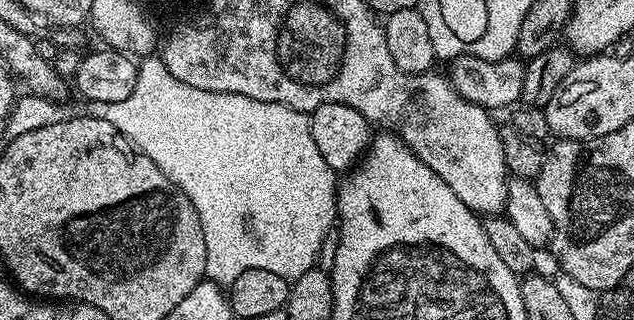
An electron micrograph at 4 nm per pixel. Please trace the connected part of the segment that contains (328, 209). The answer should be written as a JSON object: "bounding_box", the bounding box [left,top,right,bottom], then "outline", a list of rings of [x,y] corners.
{"bounding_box":[117,56,339,288],"outline":[[[153,56],[153,102],[149,102],[147,122],[133,122],[133,124],[121,126],[117,131],[128,142],[133,143],[141,153],[146,154],[164,172],[167,180],[171,180],[176,184],[177,189],[184,192],[191,200],[192,205],[197,202],[197,198],[201,198],[201,206],[194,206],[194,208],[199,216],[199,224],[203,228],[205,272],[212,281],[229,288],[232,287],[233,281],[239,276],[243,276],[243,272],[255,268],[263,268],[263,272],[275,272],[275,276],[293,280],[318,265],[323,240],[330,237],[331,231],[338,221],[337,187],[339,182],[335,177],[335,171],[319,154],[312,135],[310,119],[302,111],[293,110],[290,106],[280,106],[274,102],[251,100],[251,96],[239,96],[227,92],[207,92],[203,88],[191,88],[191,84],[183,84],[179,80],[175,80],[175,76],[171,76],[165,65],[161,63],[160,57]]]}

